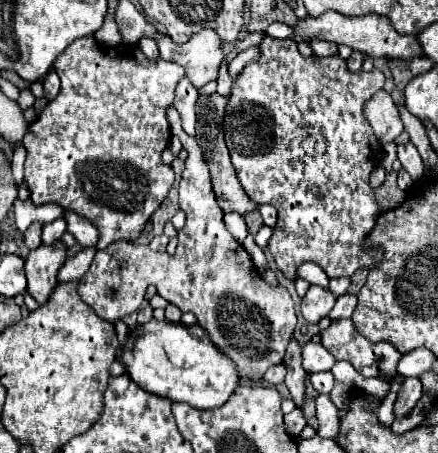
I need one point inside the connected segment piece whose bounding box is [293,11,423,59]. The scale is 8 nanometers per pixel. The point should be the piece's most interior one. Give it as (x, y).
(373, 35)

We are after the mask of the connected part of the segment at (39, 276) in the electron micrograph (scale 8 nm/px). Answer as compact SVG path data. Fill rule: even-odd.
M55 243L55 245L41 245L37 249L33 249L29 253L29 257L25 259L25 273L27 273L27 293L39 303L43 305L51 291L57 285L57 273L61 269L61 265L65 263L65 253L67 249L63 247L63 243Z

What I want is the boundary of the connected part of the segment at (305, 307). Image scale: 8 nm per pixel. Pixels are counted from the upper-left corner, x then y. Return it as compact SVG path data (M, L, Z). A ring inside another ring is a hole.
M311 285L307 295L303 297L303 303L301 303L301 313L307 321L311 323L319 323L325 315L329 315L329 311L333 309L335 305L335 295L325 289L325 287L317 287L317 285Z

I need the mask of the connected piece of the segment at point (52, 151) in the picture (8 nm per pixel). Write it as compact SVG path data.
M83 37L83 39L77 39L73 45L69 45L53 63L53 69L57 69L57 75L61 79L61 91L59 95L47 103L47 107L41 111L41 115L37 117L37 121L33 121L27 129L27 135L23 139L23 145L27 149L27 159L25 159L25 183L31 191L31 201L35 205L45 205L45 203L55 203L59 207L65 207L65 209L71 209L75 211L77 215L85 217L89 223L93 223L99 231L99 241L95 245L95 249L103 249L107 247L109 243L113 241L135 241L145 223L151 219L151 215L159 209L159 205L163 203L163 199L167 197L171 185L173 185L173 169L163 165L161 163L161 153L163 149L169 145L169 137L171 137L171 131L169 131L169 121L167 121L167 109L173 105L173 93L175 93L175 87L177 83L185 77L185 69L177 63L169 63L169 61L163 61L163 59L155 59L155 61L149 61L143 51L137 47L137 45L115 45L115 47L103 47L95 41L95 37Z

